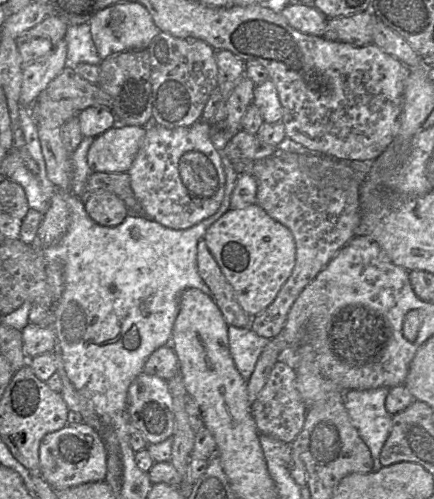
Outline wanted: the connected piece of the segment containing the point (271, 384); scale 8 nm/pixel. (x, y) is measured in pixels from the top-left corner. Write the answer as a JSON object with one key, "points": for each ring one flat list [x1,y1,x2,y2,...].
{"points":[[278,361,251,407,259,434,291,444,302,431,307,409,296,386,295,370,287,363]]}

